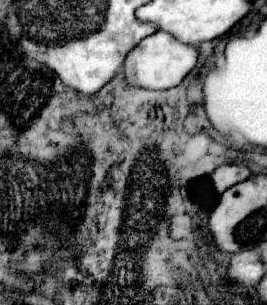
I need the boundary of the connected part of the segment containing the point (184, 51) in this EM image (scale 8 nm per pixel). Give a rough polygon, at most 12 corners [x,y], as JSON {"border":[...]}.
{"border":[[157,31],[125,59],[131,85],[177,87],[197,45]]}

